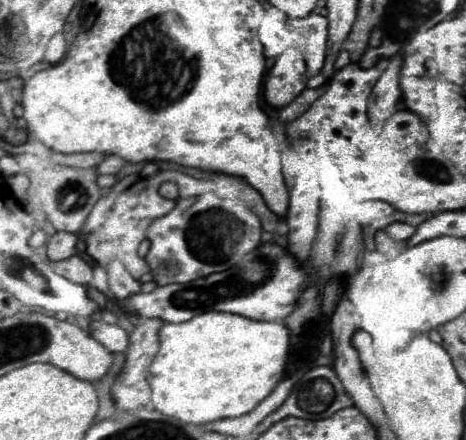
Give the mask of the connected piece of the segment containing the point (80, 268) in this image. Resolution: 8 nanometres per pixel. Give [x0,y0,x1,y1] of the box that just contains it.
[52,255,92,285]

